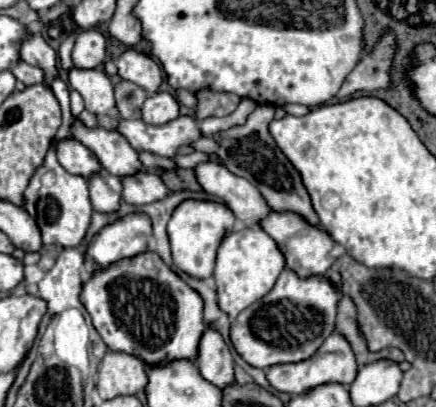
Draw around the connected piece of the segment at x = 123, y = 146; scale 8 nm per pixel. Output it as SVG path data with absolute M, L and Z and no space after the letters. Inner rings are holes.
M75 122L71 134L99 158L101 166L109 174L125 178L125 176L135 176L137 172L143 170L139 154L117 130L87 128L81 122Z

